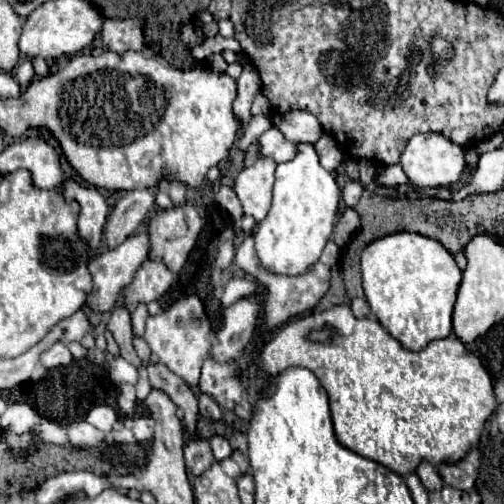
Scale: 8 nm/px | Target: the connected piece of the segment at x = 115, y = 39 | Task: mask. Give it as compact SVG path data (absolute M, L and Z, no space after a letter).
M139 17L133 19L105 19L101 33L105 49L121 55L129 49L143 51L145 43L145 21Z

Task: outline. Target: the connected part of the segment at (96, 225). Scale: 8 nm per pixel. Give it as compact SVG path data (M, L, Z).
M67 179L63 195L67 201L77 201L81 205L81 213L77 221L79 235L87 241L91 249L97 249L103 239L103 227L109 215L109 205L101 195L101 189Z

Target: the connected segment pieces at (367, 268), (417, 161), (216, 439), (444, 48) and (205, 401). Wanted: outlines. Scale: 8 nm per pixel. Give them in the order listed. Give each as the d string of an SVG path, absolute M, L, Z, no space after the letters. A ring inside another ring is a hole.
M391 233L373 243L369 243L361 253L361 273L363 273L363 291L365 299L383 325L387 333L397 339L409 351L421 351L435 339L445 339L453 333L451 315L461 285L463 273L457 267L453 255L435 239L429 239L419 233Z
M427 133L427 135L415 135L409 139L407 147L401 153L399 161L403 173L409 177L409 183L425 189L425 187L447 187L459 179L459 175L465 169L465 157L463 147L451 143L439 133Z
M213 435L209 439L209 445L211 445L211 451L213 451L215 461L221 461L221 459L225 459L225 457L229 457L233 453L229 441L225 437L221 437L221 435Z
M433 37L433 39L431 39L431 51L433 51L439 59L447 59L447 57L451 57L451 47L449 47L449 43L447 43L445 39L437 39L437 37Z
M205 393L199 397L199 413L203 417L215 419L215 421L221 419L221 407L215 403L215 399L211 395L205 395Z

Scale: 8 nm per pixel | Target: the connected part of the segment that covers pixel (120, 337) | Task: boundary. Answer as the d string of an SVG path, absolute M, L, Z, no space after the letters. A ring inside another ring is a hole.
M115 307L113 313L111 313L111 319L107 323L107 329L115 337L119 349L121 349L121 357L139 369L143 365L143 361L137 357L137 353L135 353L135 349L131 345L133 331L131 331L131 315L129 315L129 311L125 307Z

